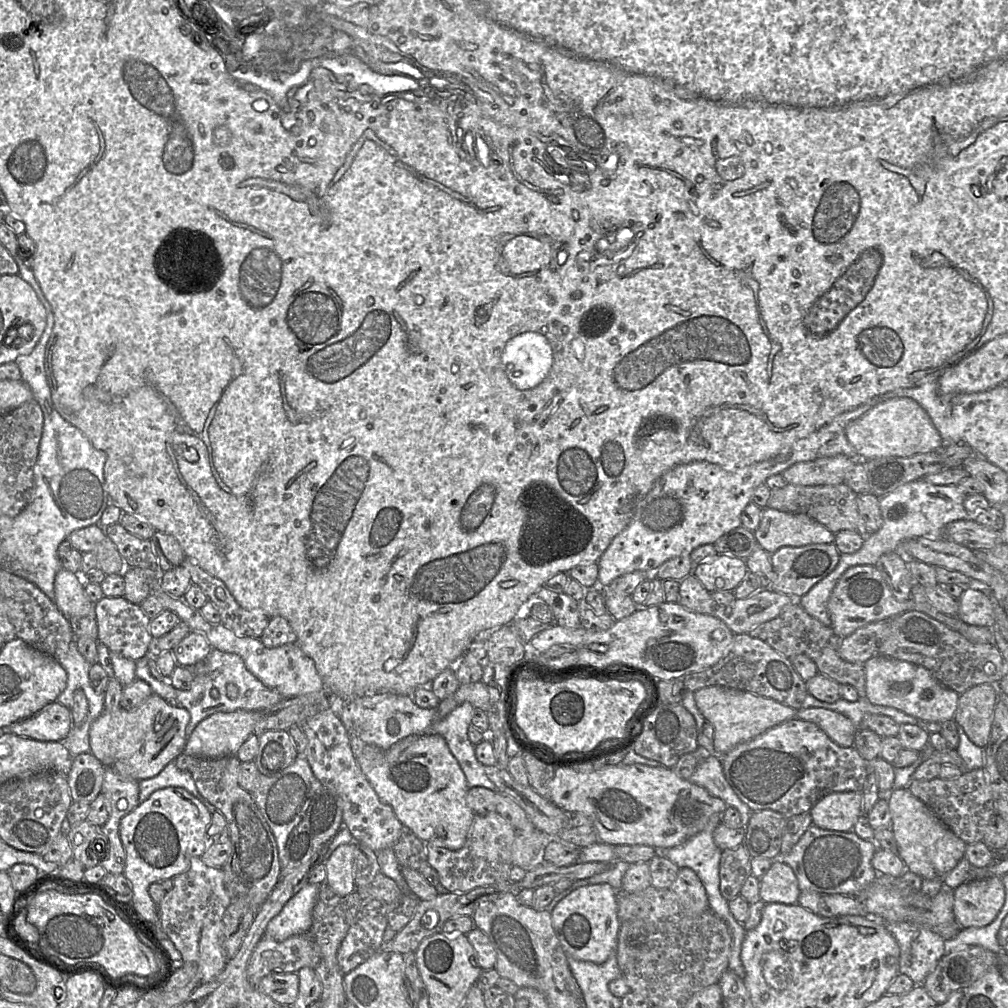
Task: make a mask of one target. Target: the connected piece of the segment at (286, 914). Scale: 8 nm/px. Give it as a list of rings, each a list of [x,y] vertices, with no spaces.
[[[308,882],[299,890],[268,923],[265,935],[284,941],[293,935],[309,932],[320,886]]]

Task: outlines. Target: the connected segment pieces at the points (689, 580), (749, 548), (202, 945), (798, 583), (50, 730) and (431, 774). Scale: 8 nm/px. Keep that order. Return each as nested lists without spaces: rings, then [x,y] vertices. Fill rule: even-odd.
[[[688,575],[679,583],[679,603],[682,606],[696,613],[713,614],[718,605],[694,575]]]
[[[742,525],[724,534],[712,545],[718,555],[734,556],[743,560],[761,548],[754,533]]]
[[[201,857],[193,858],[185,872],[173,878],[173,886],[158,905],[161,927],[182,956],[182,962],[196,962],[199,983],[216,978],[227,964],[222,948],[223,916],[231,900],[221,868],[206,866]]]
[[[834,543],[809,544],[800,547],[784,546],[770,555],[775,572],[775,581],[771,590],[794,597],[801,598],[814,585],[825,578],[837,566],[840,552]]]
[[[55,701],[32,717],[8,726],[9,733],[38,741],[61,741],[72,725],[71,710]]]
[[[420,735],[398,757],[382,759],[364,774],[378,797],[392,807],[402,825],[419,839],[434,841],[449,850],[459,850],[464,846],[475,814],[466,803],[469,787],[465,774],[441,735]]]

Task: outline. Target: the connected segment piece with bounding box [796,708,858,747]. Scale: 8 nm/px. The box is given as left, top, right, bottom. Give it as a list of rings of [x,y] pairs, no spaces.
[[[824,708],[799,709],[796,718],[816,724],[836,744],[852,747],[858,729],[843,714]]]

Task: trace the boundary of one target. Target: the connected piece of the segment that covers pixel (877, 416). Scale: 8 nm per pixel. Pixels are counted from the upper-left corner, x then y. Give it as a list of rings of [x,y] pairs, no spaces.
[[[892,398],[880,402],[849,422],[845,434],[860,460],[881,457],[905,457],[940,451],[944,442],[927,412],[914,399]]]

